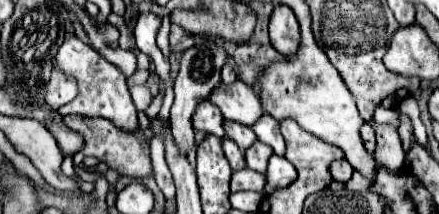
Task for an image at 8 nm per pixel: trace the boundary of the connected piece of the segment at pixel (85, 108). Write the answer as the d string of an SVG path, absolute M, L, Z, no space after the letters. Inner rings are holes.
M66 34L64 44L60 46L60 50L56 54L56 68L60 72L64 72L66 76L72 76L78 82L78 88L80 88L78 96L72 102L58 108L60 116L66 116L66 114L102 116L102 118L110 120L114 126L120 126L120 130L140 132L138 118L136 118L136 106L134 106L132 96L128 92L124 74L116 66L106 62L98 52L94 52L90 46L86 46L74 34Z

